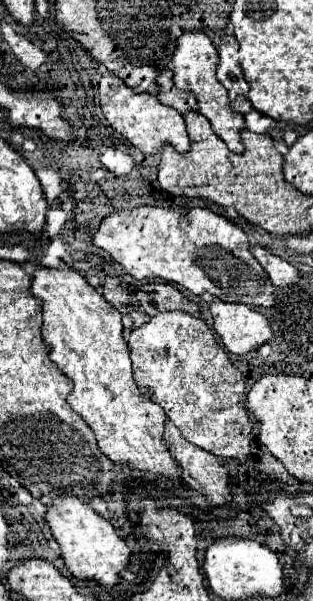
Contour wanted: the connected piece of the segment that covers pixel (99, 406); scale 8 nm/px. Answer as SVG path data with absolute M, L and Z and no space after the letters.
M71 267L35 269L29 291L43 301L41 331L49 355L75 385L69 395L69 405L93 429L99 449L113 463L129 463L137 469L179 479L181 473L163 443L165 411L151 401L149 393L141 393L141 387L135 383L129 349L123 339L121 313Z

